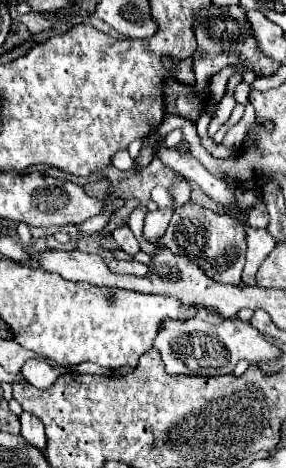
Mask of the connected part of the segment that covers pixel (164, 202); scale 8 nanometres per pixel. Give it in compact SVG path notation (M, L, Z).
M155 189L151 191L151 199L161 207L161 209L171 209L173 207L173 199L167 193L167 189Z

